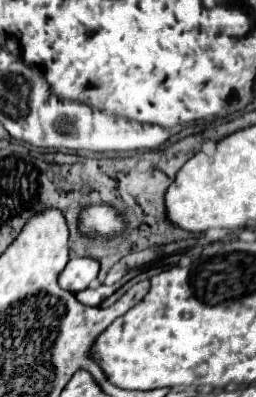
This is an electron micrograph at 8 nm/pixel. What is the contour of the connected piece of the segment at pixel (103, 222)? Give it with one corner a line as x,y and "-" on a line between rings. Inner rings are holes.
90,206
86,210
82,210
82,218
80,218
80,230
84,234
96,236
116,236
120,234
124,228
124,220
118,214
116,208
108,208
108,206

